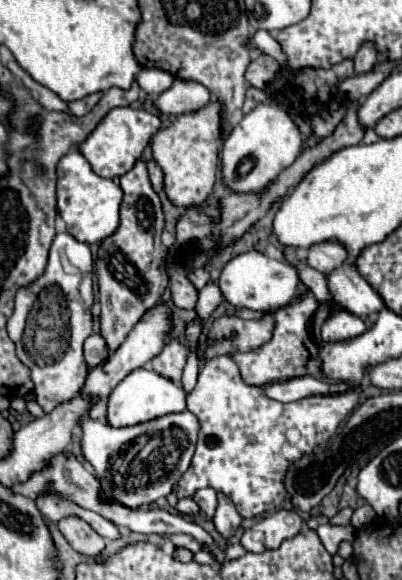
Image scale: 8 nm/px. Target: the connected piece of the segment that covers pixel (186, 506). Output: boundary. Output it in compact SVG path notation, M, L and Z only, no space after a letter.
M183 498L183 500L179 500L179 502L177 502L175 510L177 510L179 514L193 516L193 514L197 514L197 512L199 512L199 506L197 506L197 504L195 504L195 500L191 500L191 498Z

